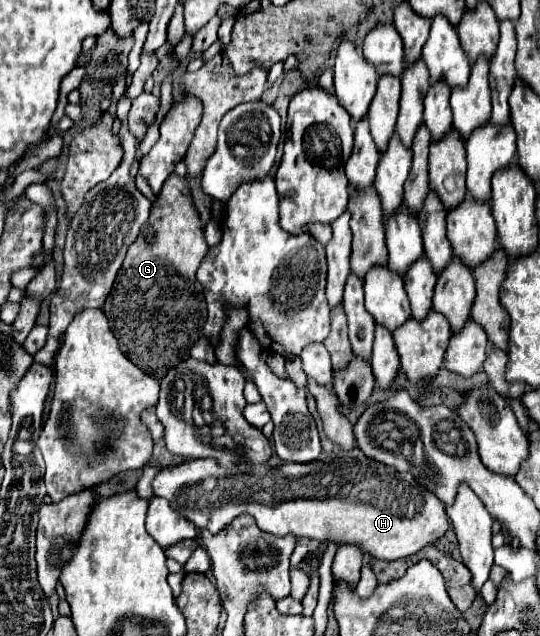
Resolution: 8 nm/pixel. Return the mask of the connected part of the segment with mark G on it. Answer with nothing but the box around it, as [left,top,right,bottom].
[104,174,208,380]

